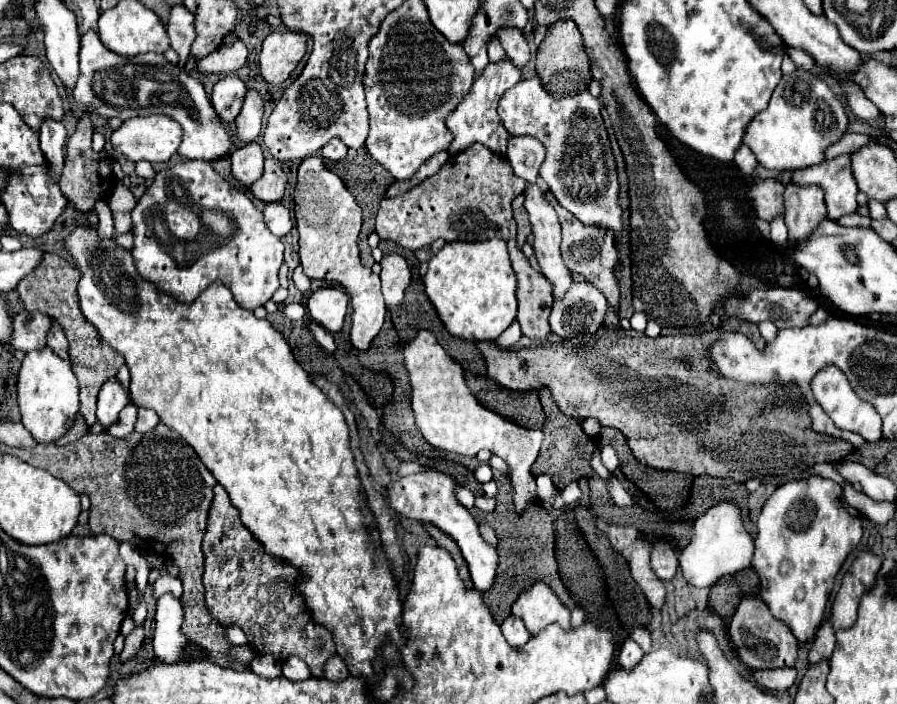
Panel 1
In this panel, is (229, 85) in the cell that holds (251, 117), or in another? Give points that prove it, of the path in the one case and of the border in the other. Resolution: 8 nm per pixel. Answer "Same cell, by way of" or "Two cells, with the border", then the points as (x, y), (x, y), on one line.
Two cells, with the border (232, 126), (235, 122), (235, 119), (237, 118), (237, 115), (239, 114), (239, 111), (241, 110), (243, 97), (245, 97), (247, 87)

